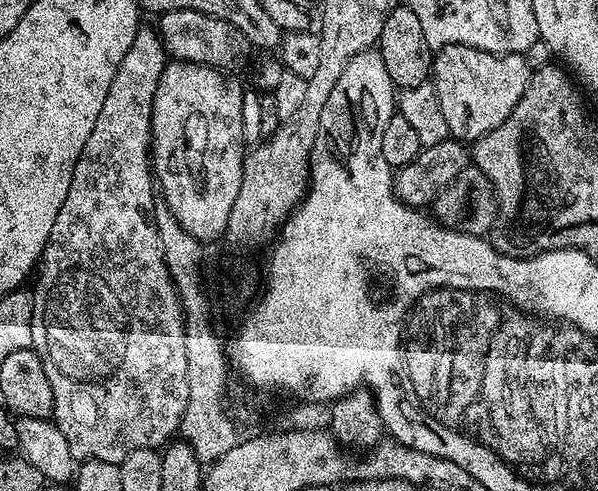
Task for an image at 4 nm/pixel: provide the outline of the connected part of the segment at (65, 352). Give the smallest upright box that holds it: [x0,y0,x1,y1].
[31,27,189,465]

